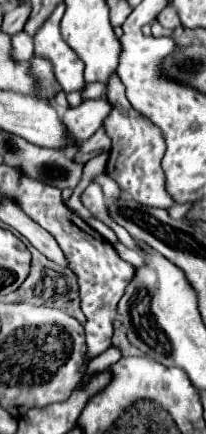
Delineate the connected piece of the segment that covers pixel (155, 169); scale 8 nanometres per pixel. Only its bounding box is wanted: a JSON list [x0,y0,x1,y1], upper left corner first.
[103,73,173,209]

